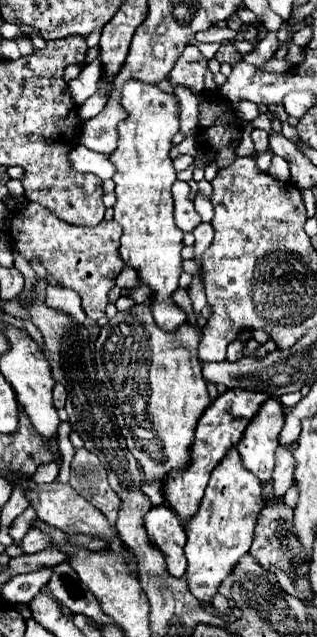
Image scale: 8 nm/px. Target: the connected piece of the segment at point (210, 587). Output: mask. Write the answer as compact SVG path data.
M231 447L223 461L213 469L197 515L185 523L187 583L197 599L211 601L217 593L217 585L231 573L239 557L249 551L255 519L263 505L261 499L261 481L245 469L237 447Z

